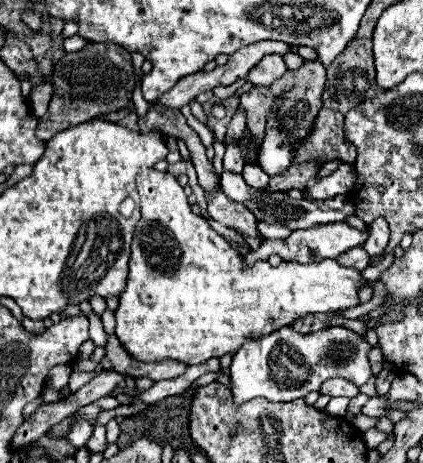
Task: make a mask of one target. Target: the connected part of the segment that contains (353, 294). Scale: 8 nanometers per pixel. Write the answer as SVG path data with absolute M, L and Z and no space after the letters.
M143 166L137 174L137 190L141 196L141 220L135 226L135 234L133 234L133 242L131 242L131 258L129 258L129 278L125 284L125 290L119 296L119 308L115 310L115 318L117 318L117 326L115 326L115 334L119 338L119 342L123 344L123 348L135 358L135 360L143 360L143 362L157 362L157 360L177 360L183 364L203 364L205 360L217 356L221 358L227 352L237 352L241 348L241 344L251 336L251 338L259 338L261 334L269 334L281 326L293 324L297 318L305 316L305 314L317 314L317 312L339 312L351 306L359 304L357 298L357 288L363 282L361 274L353 268L343 268L337 264L337 260L321 260L321 262L313 262L313 264L299 264L299 262L287 262L283 260L279 266L271 266L267 260L257 260L253 266L245 264L243 256L221 236L217 234L209 222L203 216L197 216L191 212L187 196L183 192L183 186L177 182L177 178L169 172L159 172L155 168L147 168Z

